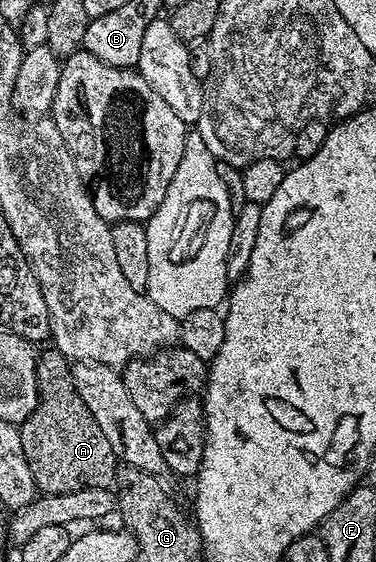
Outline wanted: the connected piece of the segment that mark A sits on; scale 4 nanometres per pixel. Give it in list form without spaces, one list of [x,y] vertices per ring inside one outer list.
[[[50,369],[47,373],[45,370],[39,376],[38,402],[32,415],[28,415],[28,419],[22,422],[19,433],[23,443],[24,457],[31,467],[31,475],[34,476],[39,490],[47,494],[79,493],[81,489],[109,489],[115,484],[116,474],[120,469],[119,458],[116,456],[112,443],[108,443],[108,435],[100,431],[100,423],[96,423],[92,411],[84,407],[84,399],[80,399],[76,391],[73,376],[66,374],[65,377],[58,369]]]

